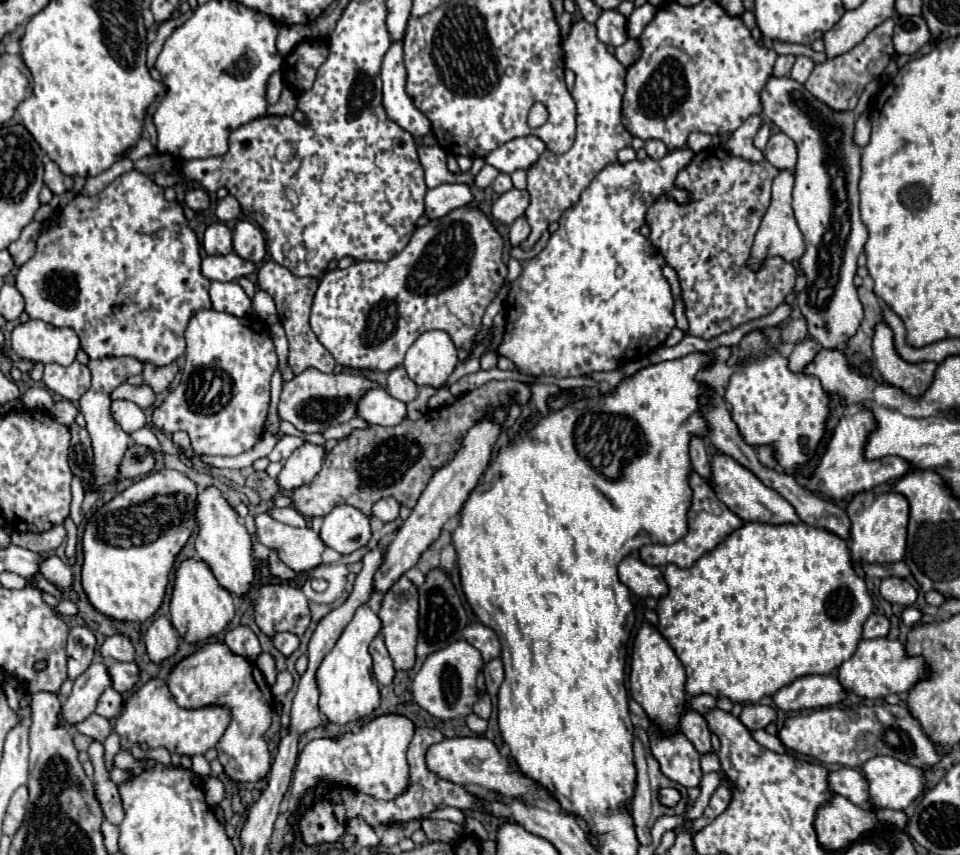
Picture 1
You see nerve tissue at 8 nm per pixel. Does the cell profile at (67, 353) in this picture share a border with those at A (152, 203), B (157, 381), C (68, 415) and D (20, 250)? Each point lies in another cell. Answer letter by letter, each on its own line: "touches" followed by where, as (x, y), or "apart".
A: touches (60, 326)
B: apart
C: apart
D: apart

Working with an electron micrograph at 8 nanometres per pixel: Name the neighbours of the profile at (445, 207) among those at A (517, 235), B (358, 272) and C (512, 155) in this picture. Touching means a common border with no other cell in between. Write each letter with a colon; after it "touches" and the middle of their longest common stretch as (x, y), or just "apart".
A: apart
B: touches (450, 212)
C: apart

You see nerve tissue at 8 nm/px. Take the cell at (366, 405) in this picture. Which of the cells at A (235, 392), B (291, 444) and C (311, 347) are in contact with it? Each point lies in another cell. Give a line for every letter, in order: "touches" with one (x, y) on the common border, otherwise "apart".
A: apart
B: apart
C: apart

